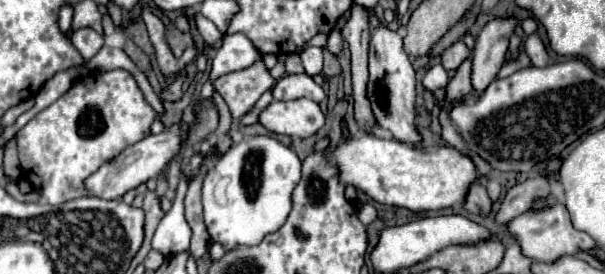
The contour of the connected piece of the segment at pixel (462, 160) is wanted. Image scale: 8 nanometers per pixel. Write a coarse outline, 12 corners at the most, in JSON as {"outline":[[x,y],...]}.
{"outline":[[370,133],[332,149],[342,185],[378,203],[438,211],[478,175],[454,147]]}

